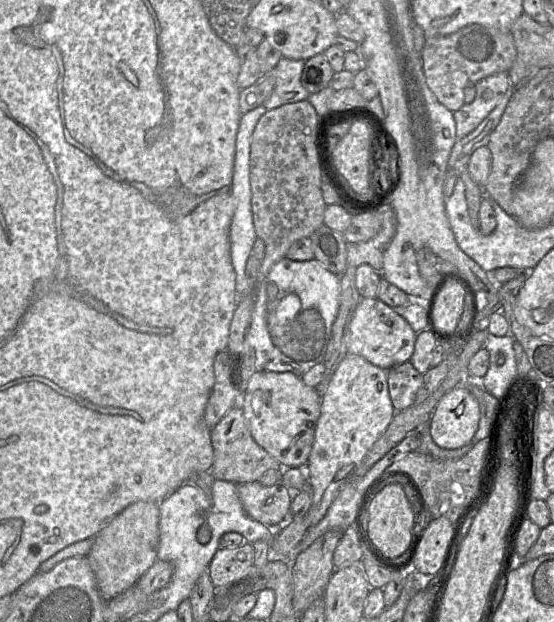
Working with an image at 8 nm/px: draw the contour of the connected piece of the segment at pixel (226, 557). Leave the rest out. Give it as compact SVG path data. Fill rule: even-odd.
M249 542L236 548L219 548L209 565L214 586L222 587L245 577L253 566L254 549Z

